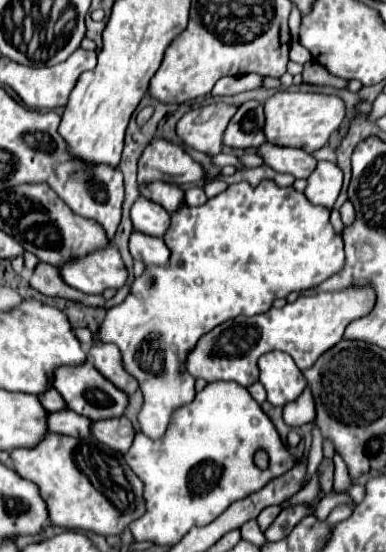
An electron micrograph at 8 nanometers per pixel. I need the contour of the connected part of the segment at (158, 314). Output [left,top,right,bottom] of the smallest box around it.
[100,180,346,438]

